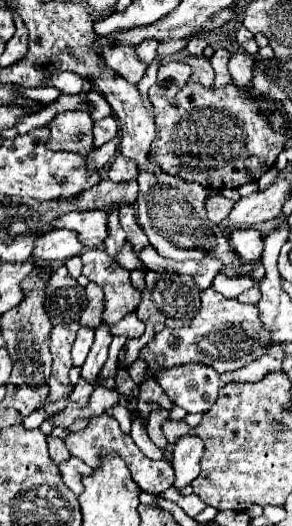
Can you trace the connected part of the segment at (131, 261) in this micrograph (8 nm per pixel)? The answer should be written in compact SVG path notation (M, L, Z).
M129 242L125 244L125 248L121 248L121 254L117 254L117 264L121 264L127 270L135 270L135 268L141 268L143 266L139 262L139 258L135 256L135 252L133 252L133 248L131 248Z

